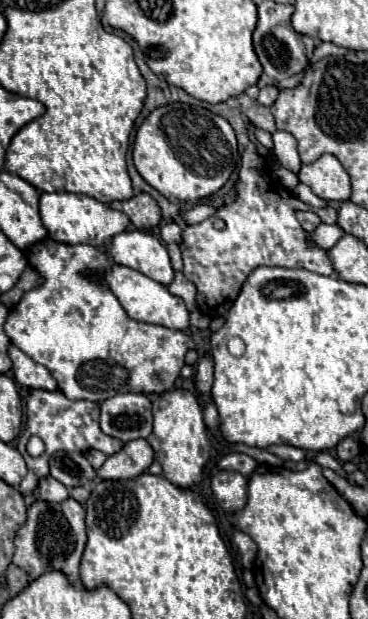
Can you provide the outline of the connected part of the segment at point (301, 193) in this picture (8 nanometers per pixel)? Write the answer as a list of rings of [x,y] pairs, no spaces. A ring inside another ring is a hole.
[[[299,183],[298,186],[292,191],[292,193],[299,200],[313,207],[325,208],[327,206],[327,201],[316,196],[305,184]]]

